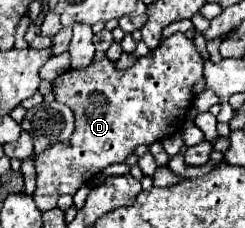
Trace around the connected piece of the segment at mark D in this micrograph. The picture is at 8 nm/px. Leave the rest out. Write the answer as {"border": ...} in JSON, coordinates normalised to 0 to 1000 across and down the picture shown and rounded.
{"border":[[[743,140],[678,167],[612,254],[563,254],[522,307],[482,307],[473,272],[384,263],[343,307],[278,307],[220,351],[220,421],[286,465],[310,561],[286,614],[245,623],[147,684],[147,904],[188,930],[229,912],[245,851],[310,833],[384,781],[416,737],[490,719],[563,632],[629,632],[743,570],[792,439],[792,368],[833,342],[833,263],[784,175]]]}

